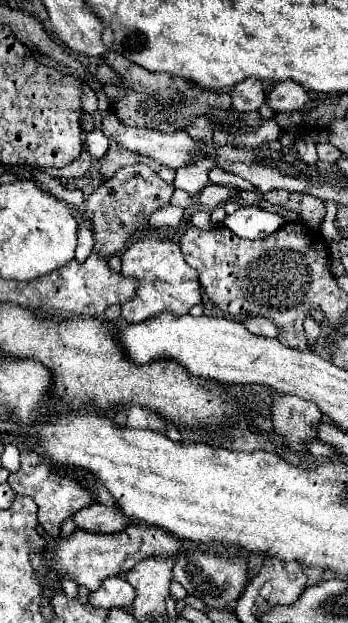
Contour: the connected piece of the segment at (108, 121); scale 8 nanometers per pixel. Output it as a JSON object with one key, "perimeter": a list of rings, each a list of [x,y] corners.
{"perimeter":[[[107,109],[107,113],[103,113],[103,123],[101,123],[101,131],[105,133],[105,137],[113,139],[117,145],[133,151],[133,153],[139,153],[139,155],[145,155],[145,157],[151,157],[155,159],[157,163],[161,165],[167,165],[171,169],[179,169],[183,165],[189,163],[189,159],[199,153],[199,145],[183,131],[175,131],[175,133],[161,133],[161,131],[155,131],[155,129],[143,129],[143,127],[127,127],[123,121],[119,121],[119,117]]]}

